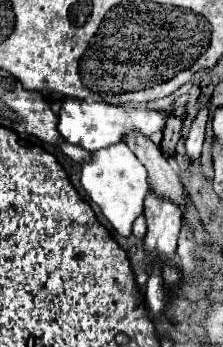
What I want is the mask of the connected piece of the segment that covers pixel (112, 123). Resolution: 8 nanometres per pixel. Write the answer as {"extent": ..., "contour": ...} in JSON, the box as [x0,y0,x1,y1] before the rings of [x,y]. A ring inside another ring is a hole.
{"extent":[58,99,166,151],"contour":[[[64,99],[62,109],[58,113],[58,131],[68,143],[80,145],[88,151],[96,151],[96,149],[104,149],[108,145],[120,143],[124,133],[128,131],[140,131],[146,137],[156,139],[164,129],[164,121],[166,117],[160,111],[148,111],[144,107],[124,111],[122,107],[116,107],[116,105],[86,103],[82,99]]]}

